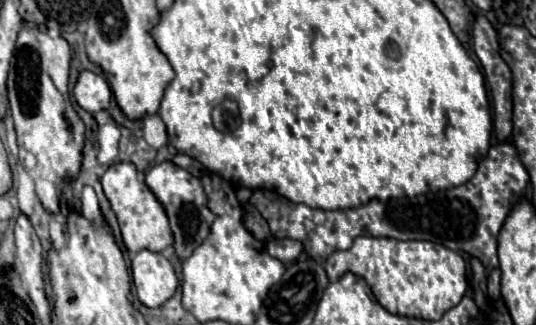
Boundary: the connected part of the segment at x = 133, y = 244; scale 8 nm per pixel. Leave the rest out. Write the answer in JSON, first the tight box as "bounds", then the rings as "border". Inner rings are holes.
{"bounds":[102,163,174,253],"border":[[[112,163],[102,175],[102,189],[106,193],[106,199],[110,201],[112,211],[116,213],[122,231],[122,241],[128,253],[138,253],[142,249],[162,251],[172,245],[174,237],[168,225],[168,217],[154,193],[148,189],[148,185],[138,179],[138,171],[132,163]]]}

